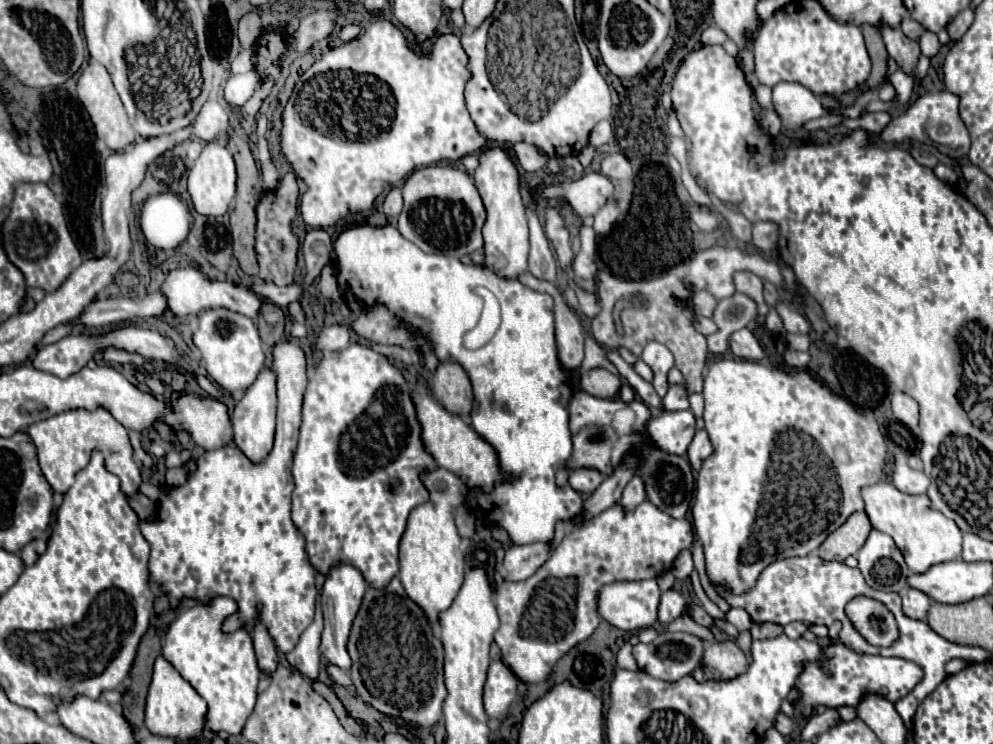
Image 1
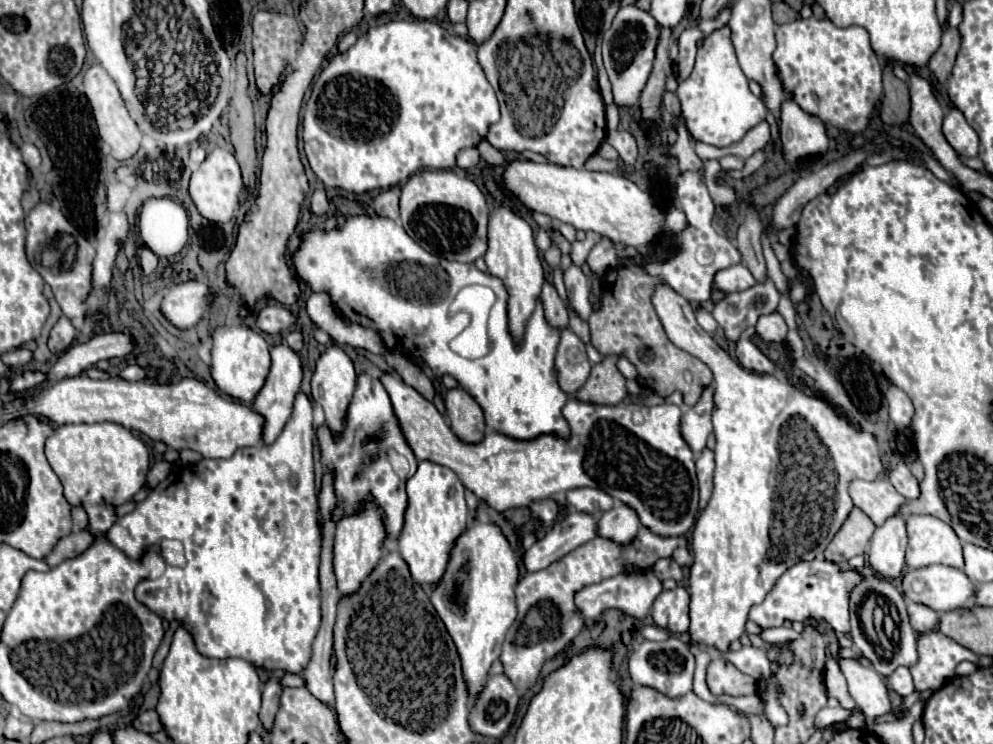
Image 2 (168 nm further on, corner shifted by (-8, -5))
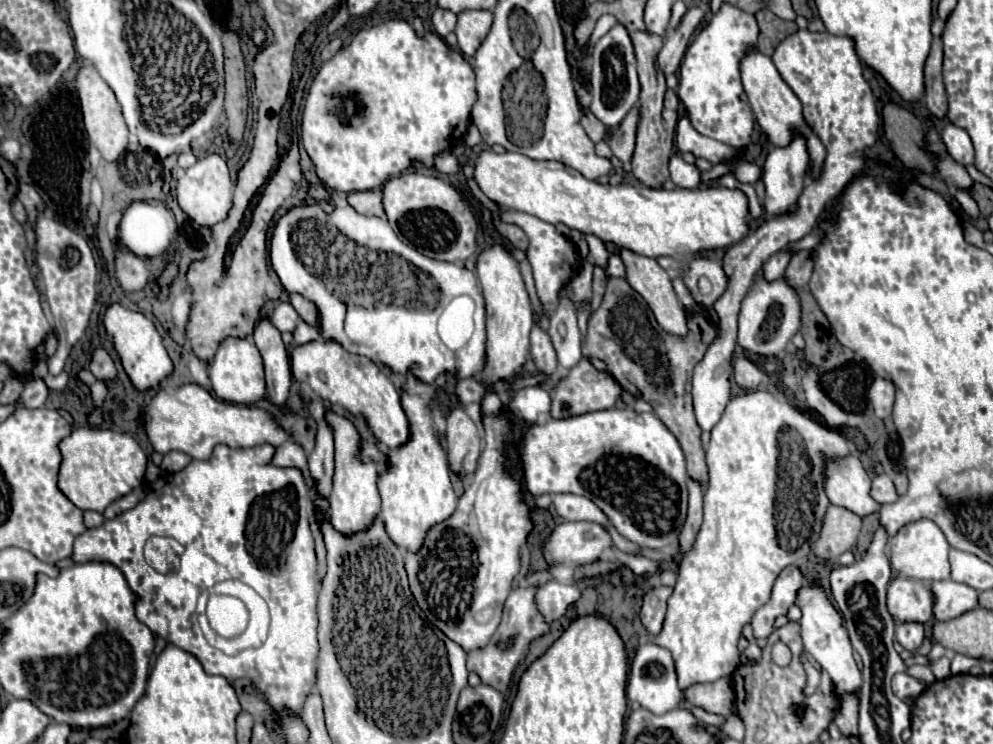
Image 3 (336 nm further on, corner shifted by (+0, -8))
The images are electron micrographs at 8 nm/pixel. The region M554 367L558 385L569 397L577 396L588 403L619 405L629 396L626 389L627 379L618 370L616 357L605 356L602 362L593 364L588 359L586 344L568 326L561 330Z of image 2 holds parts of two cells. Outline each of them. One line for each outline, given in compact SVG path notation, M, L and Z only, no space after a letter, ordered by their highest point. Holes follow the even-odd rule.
M568 326L561 330L554 367L556 368L558 385L569 397L577 396L577 391L584 386L590 372L592 372L593 363L588 359L586 344Z
M605 356L602 362L593 364L586 383L577 391L577 398L588 403L622 404L629 396L626 381L618 370L616 357Z

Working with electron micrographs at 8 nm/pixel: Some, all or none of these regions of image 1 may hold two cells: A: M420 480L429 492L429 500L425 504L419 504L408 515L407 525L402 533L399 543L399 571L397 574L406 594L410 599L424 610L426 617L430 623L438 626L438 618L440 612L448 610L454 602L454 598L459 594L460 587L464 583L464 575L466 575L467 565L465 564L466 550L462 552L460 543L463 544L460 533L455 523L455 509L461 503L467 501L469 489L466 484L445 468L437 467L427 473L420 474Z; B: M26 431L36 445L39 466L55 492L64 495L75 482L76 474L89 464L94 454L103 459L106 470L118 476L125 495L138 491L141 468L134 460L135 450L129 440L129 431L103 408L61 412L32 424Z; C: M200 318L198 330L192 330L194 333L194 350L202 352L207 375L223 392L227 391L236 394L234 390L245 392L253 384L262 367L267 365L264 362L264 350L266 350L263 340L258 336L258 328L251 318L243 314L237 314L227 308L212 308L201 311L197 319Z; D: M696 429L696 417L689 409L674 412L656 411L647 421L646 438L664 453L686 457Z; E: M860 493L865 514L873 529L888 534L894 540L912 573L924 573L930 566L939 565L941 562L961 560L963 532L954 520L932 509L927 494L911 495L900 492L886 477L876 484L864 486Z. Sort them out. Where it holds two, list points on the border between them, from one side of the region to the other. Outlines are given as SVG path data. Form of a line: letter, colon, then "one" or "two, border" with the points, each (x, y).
A: one
B: one
C: one
D: one
E: one

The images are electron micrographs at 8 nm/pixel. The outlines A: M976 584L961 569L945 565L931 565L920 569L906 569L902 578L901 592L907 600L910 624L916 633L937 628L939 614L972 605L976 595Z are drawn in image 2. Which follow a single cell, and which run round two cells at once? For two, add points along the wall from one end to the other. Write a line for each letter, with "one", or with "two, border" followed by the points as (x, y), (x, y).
A: two, border (907, 600), (911, 599), (926, 604), (939, 613)

